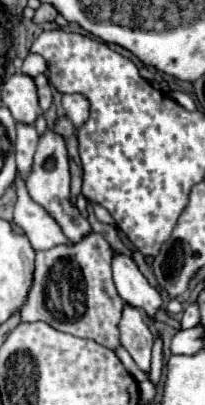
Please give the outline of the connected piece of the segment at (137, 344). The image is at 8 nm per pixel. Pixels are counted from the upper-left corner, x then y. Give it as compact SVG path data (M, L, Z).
M125 305L123 317L119 321L119 331L121 331L121 345L129 351L137 367L143 371L149 371L153 333L147 325L143 311Z

